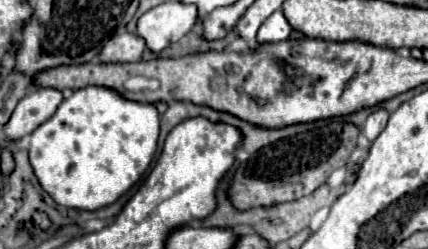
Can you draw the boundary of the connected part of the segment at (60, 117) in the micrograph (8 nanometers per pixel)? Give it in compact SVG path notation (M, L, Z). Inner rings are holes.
M88 86L72 92L52 118L30 134L30 164L40 186L56 204L100 210L128 192L150 168L158 148L158 132L154 104L136 104L110 88Z

